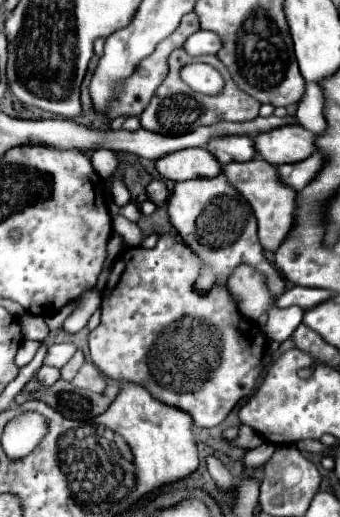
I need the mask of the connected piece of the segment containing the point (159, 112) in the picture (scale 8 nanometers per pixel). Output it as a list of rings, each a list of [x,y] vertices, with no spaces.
[[[174,49],[170,53],[170,57],[168,57],[168,67],[170,67],[168,77],[156,89],[150,105],[140,115],[140,125],[144,129],[154,131],[154,133],[160,133],[160,135],[184,135],[184,133],[194,131],[200,125],[212,125],[214,121],[250,121],[250,119],[258,117],[260,103],[254,97],[250,97],[248,93],[244,93],[232,81],[230,73],[222,65],[222,61],[216,55],[208,55],[208,57],[200,57],[200,59],[204,63],[210,63],[210,65],[218,67],[218,71],[222,73],[222,77],[226,81],[224,93],[220,93],[218,97],[206,97],[206,95],[200,95],[200,93],[194,93],[188,85],[184,85],[184,81],[178,77],[178,69],[182,69],[182,65],[186,65],[186,63],[192,63],[194,59],[184,49]]]

